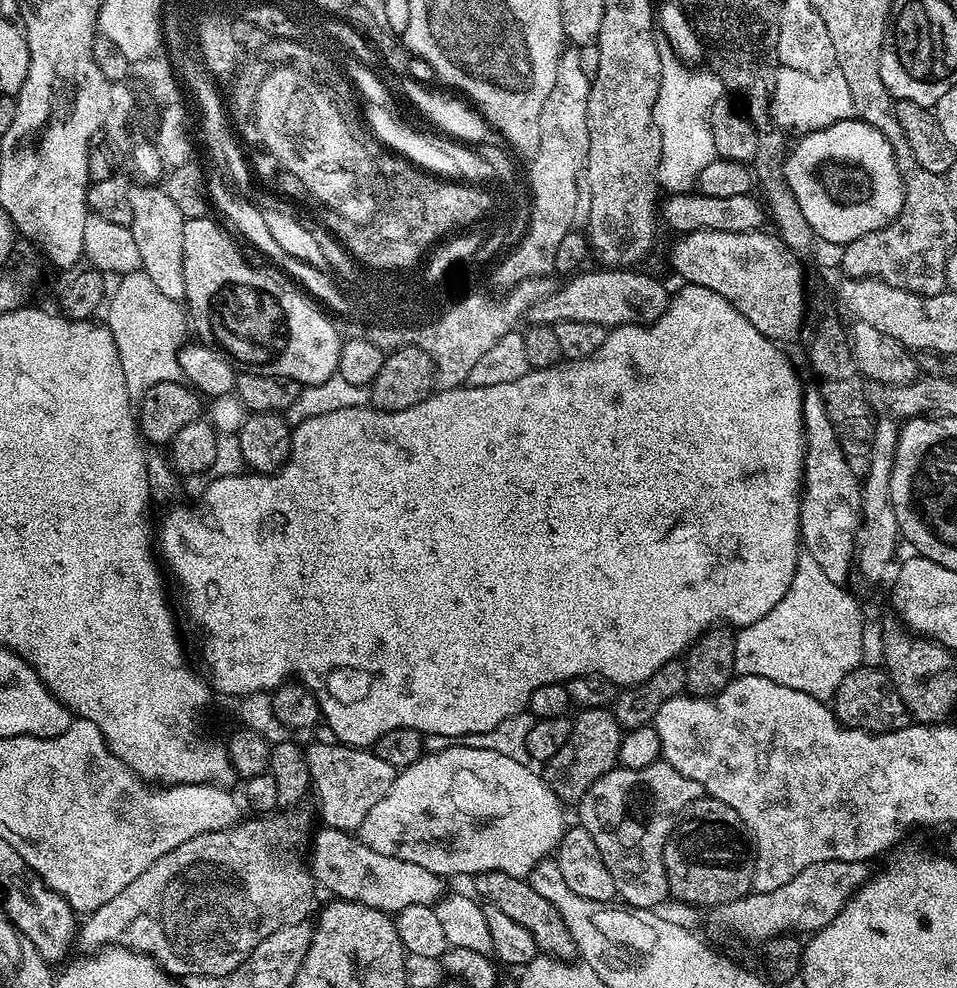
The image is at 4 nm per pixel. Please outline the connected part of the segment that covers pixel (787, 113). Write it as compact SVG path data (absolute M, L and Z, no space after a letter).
M780 66L776 69L776 85L772 91L772 114L778 118L778 124L789 133L807 134L817 132L826 126L836 124L839 120L853 119L852 103L850 102L850 90L846 86L846 78L842 78L839 70L824 72L821 76L806 74L802 70L790 70Z

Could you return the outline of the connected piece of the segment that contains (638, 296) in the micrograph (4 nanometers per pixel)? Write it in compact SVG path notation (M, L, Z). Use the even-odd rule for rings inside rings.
M608 266L603 270L605 272L584 270L561 283L550 298L542 298L542 302L532 307L531 319L553 326L566 322L596 323L611 330L622 324L653 324L667 310L670 292L664 289L662 281L627 267Z

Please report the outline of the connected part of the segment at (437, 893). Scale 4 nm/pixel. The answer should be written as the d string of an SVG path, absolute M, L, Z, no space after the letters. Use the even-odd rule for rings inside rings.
M327 826L321 827L321 832L317 834L316 841L315 836L311 841L312 844L312 860L310 856L310 871L319 887L324 888L328 892L333 892L331 895L333 897L339 898L341 900L353 900L359 904L365 904L370 906L374 910L382 910L383 912L389 914L397 914L402 910L405 910L406 906L426 906L435 905L441 897L445 895L446 889L444 889L445 881L438 874L434 874L430 870L426 870L426 866L418 866L414 862L402 862L402 858L390 858L390 854L378 854L378 850L370 850L370 846L366 846L362 843L352 832L343 832L340 828L330 828Z

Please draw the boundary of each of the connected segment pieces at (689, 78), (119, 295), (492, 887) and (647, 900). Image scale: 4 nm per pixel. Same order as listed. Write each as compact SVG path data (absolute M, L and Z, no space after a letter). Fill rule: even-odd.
M664 38L659 43L662 72L655 119L662 136L660 187L668 194L691 192L697 187L702 170L716 156L708 113L714 102L725 95L726 89L715 72L707 67L696 68L700 66L685 63L672 48L670 41Z
M143 270L131 272L119 277L115 281L116 289L111 289L106 300L106 323L110 334L114 338L114 346L118 346L118 358L122 362L122 378L126 378L126 390L133 402L139 402L158 382L181 382L184 380L184 371L180 365L180 351L185 347L190 336L190 321L186 315L186 308L181 301L166 298L154 282L150 282L148 275Z
M490 870L489 872L478 872L474 877L476 888L480 891L479 899L485 905L502 910L514 922L519 922L525 930L534 934L534 942L537 949L545 956L557 956L562 960L569 960L577 955L574 938L570 938L570 930L566 930L564 913L560 912L534 886L523 876L511 876L502 870Z
M657 762L650 766L642 766L642 770L630 770L619 766L611 772L602 774L590 790L578 802L580 808L579 827L585 828L594 838L594 846L598 846L598 854L602 854L602 862L606 862L606 870L614 877L616 895L623 903L633 908L659 909L660 903L669 899L668 872L664 868L664 844L672 833L674 819L687 809L689 804L705 795L702 786L694 782L694 778L686 778L674 766L667 762Z

